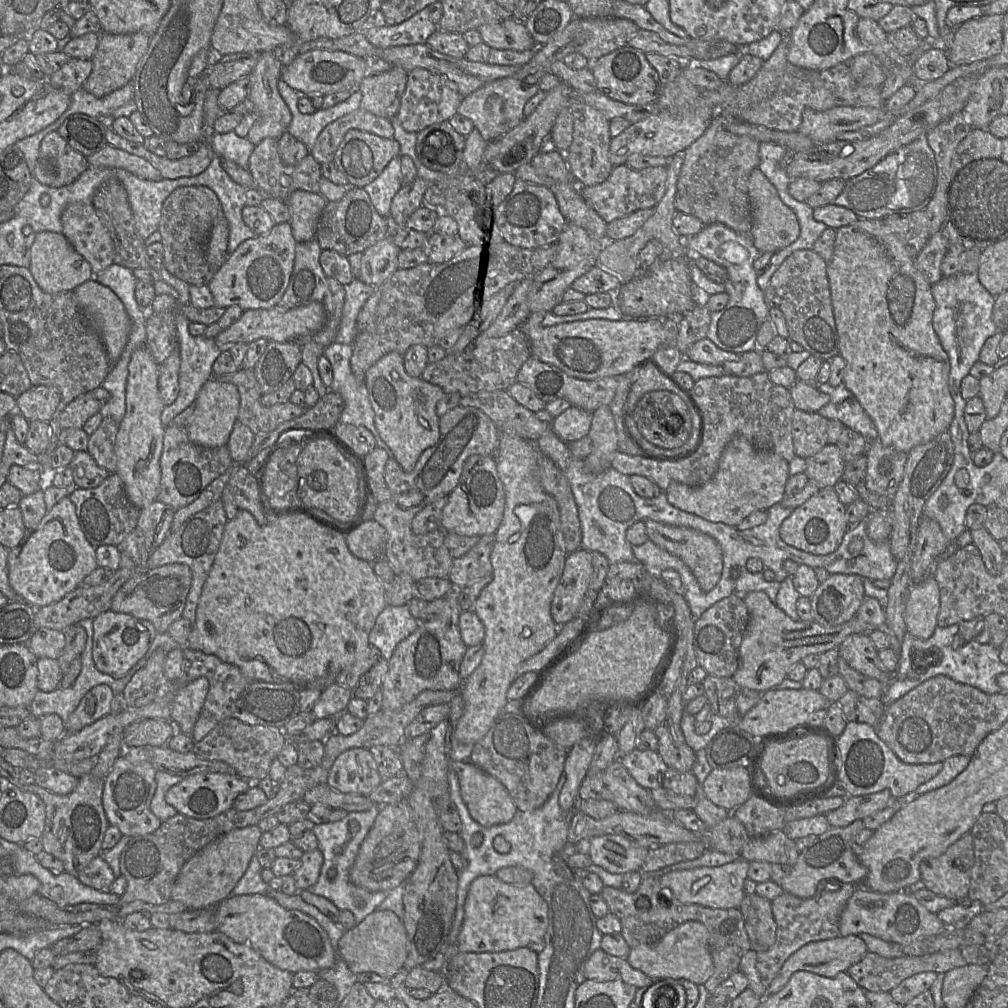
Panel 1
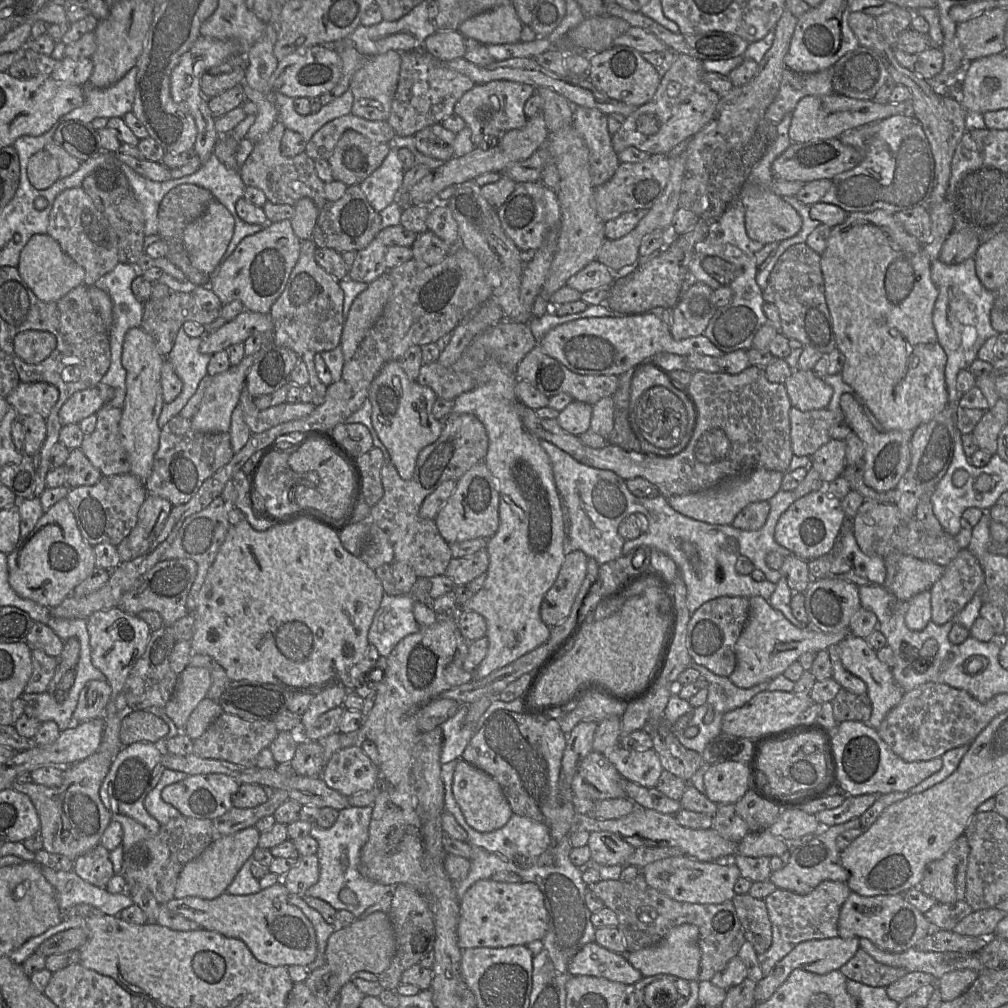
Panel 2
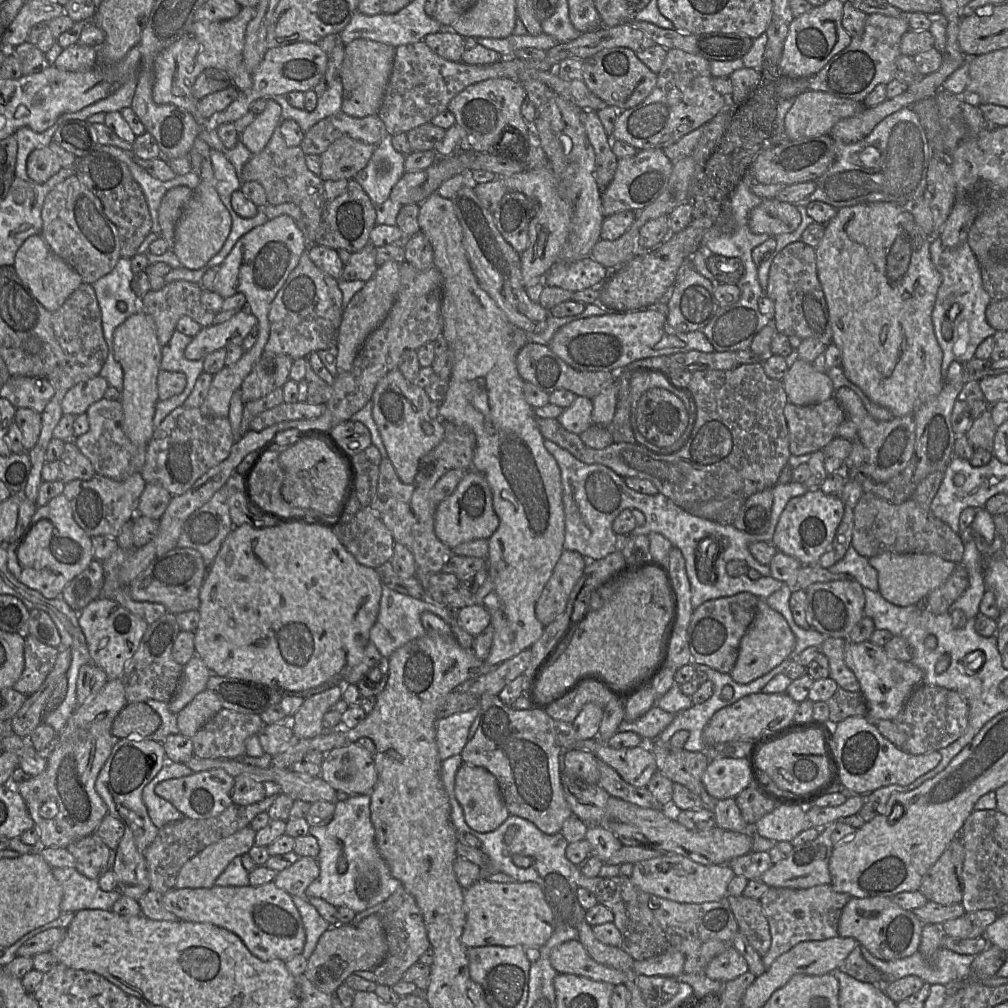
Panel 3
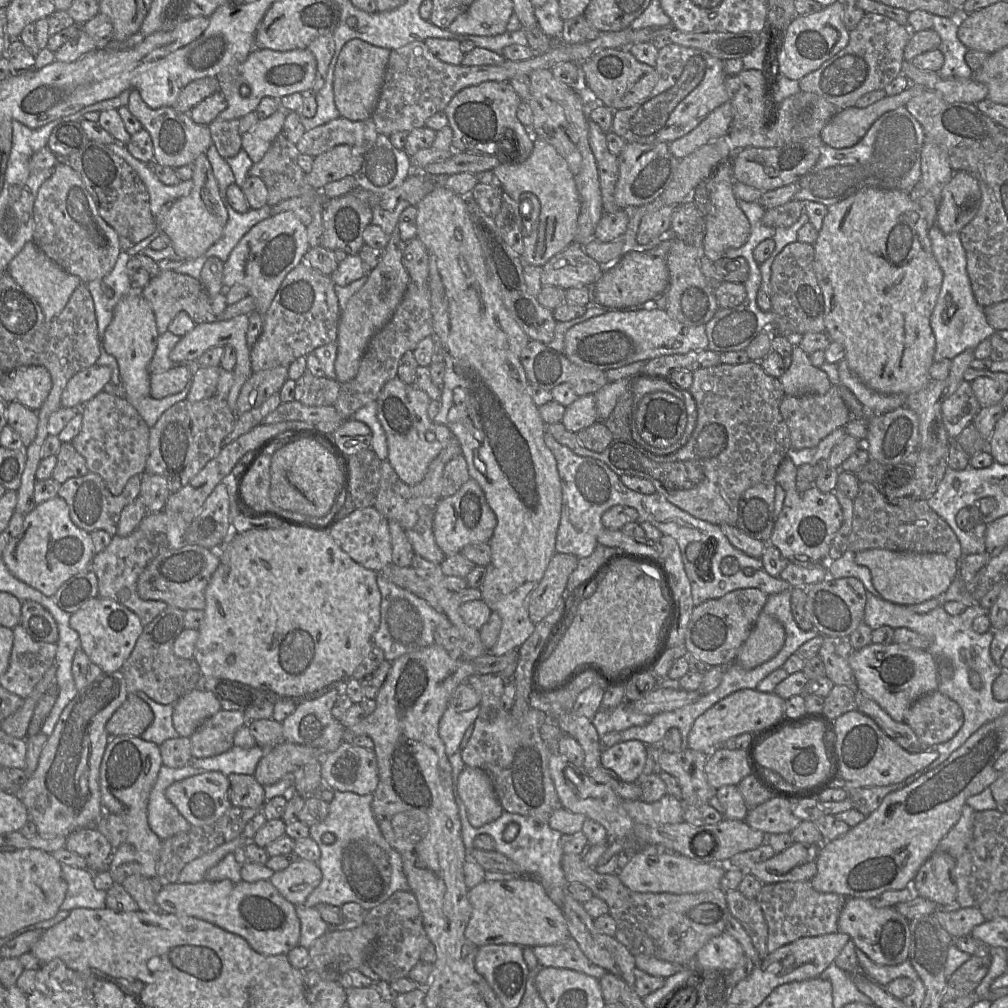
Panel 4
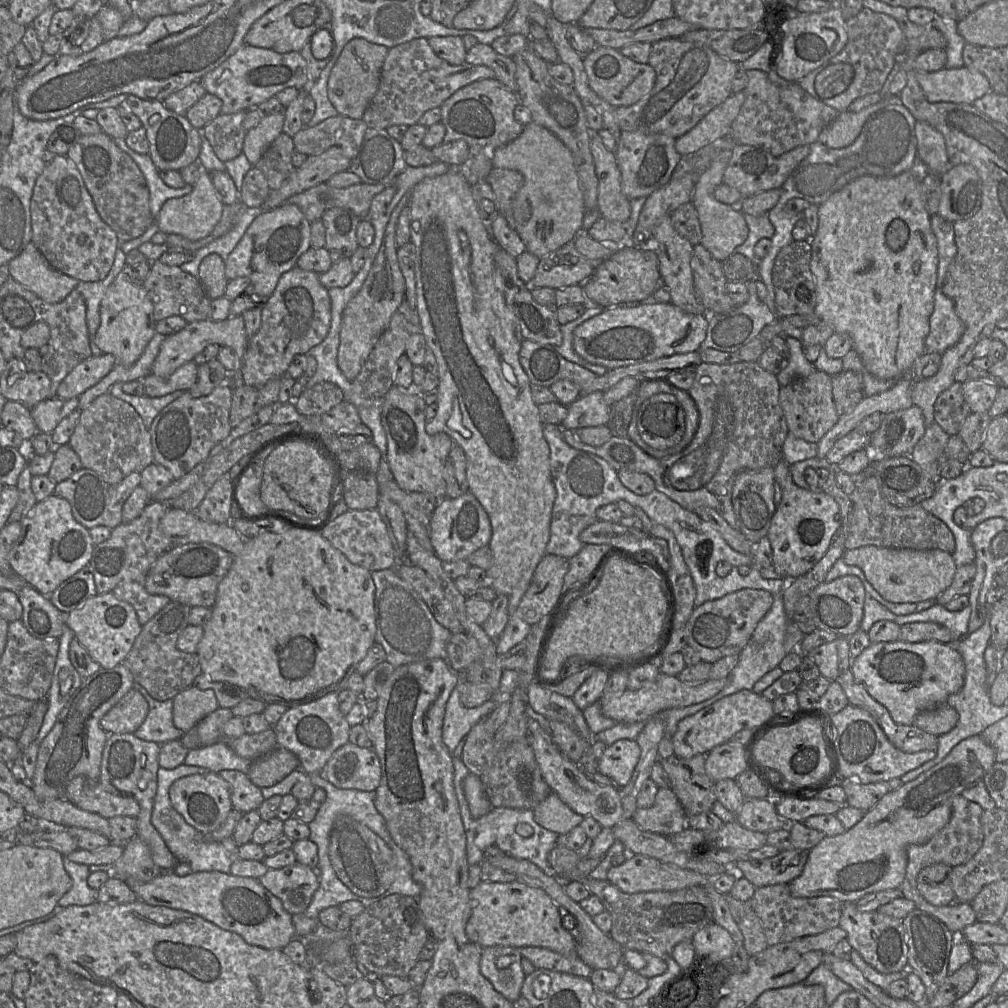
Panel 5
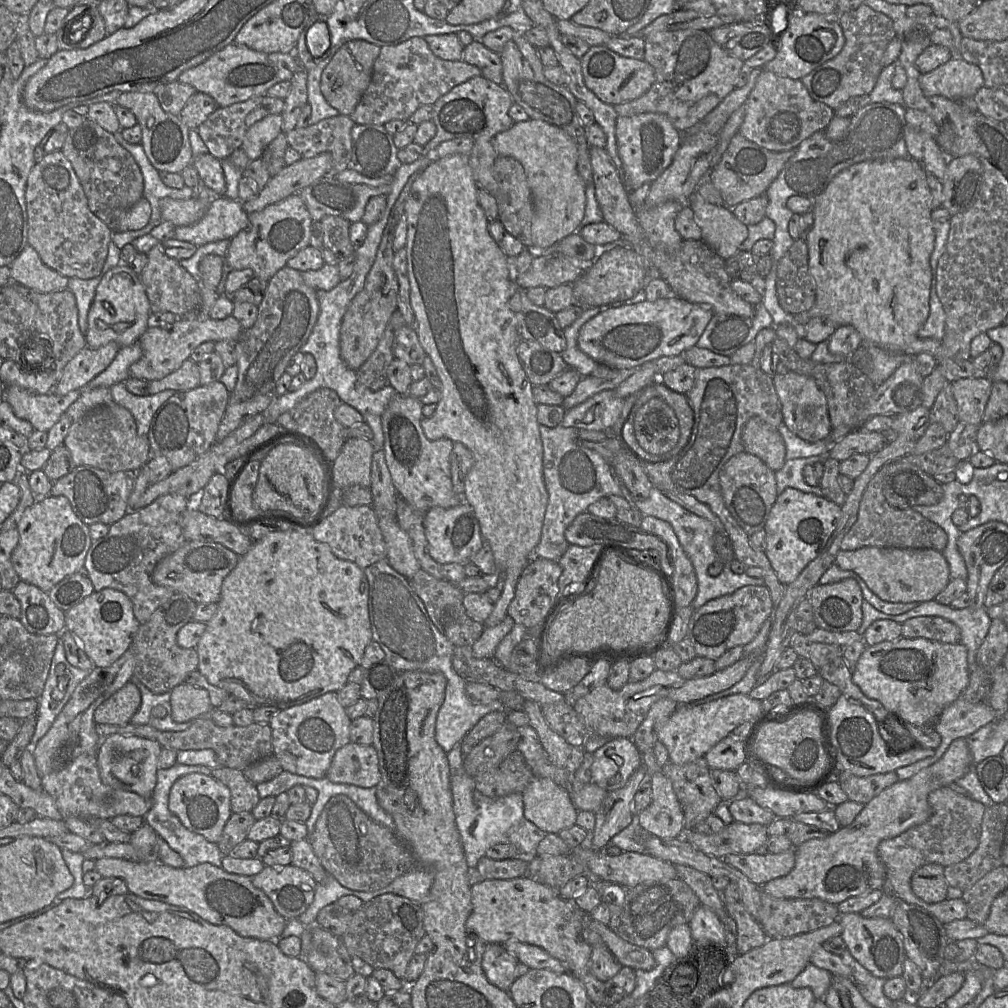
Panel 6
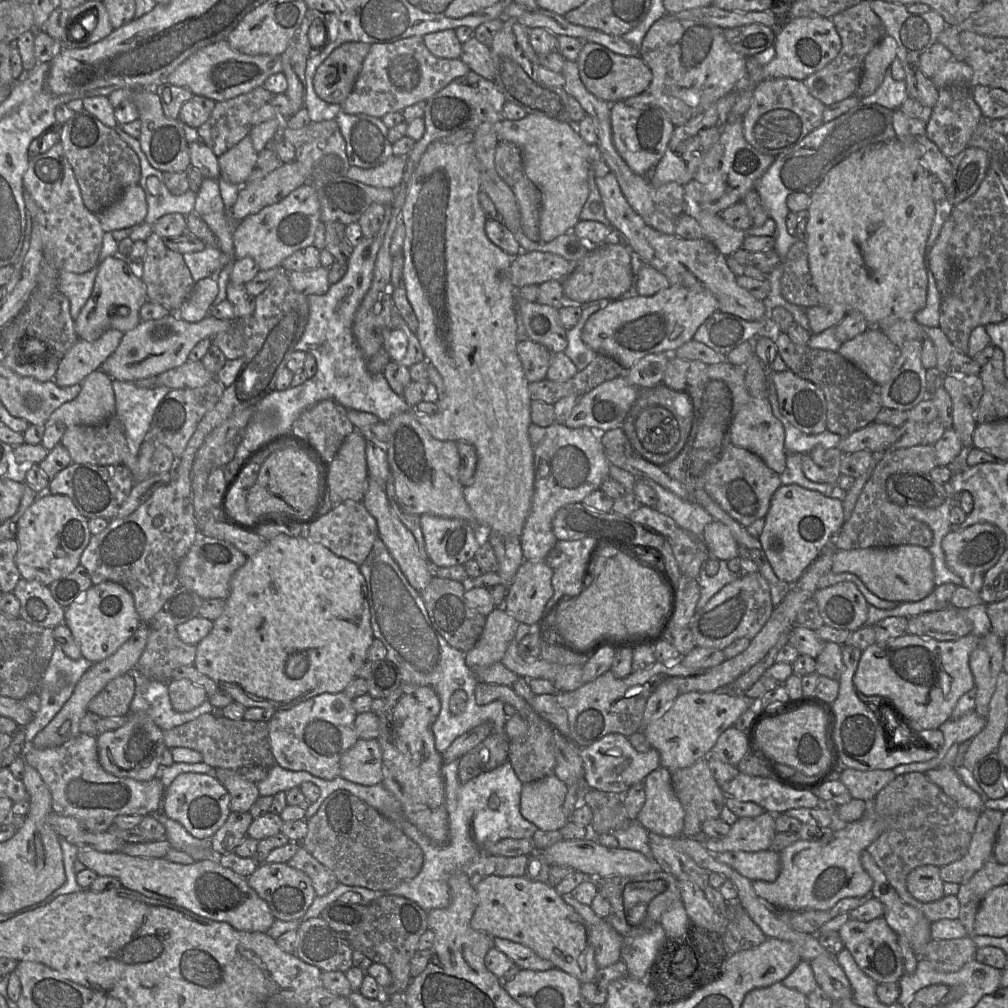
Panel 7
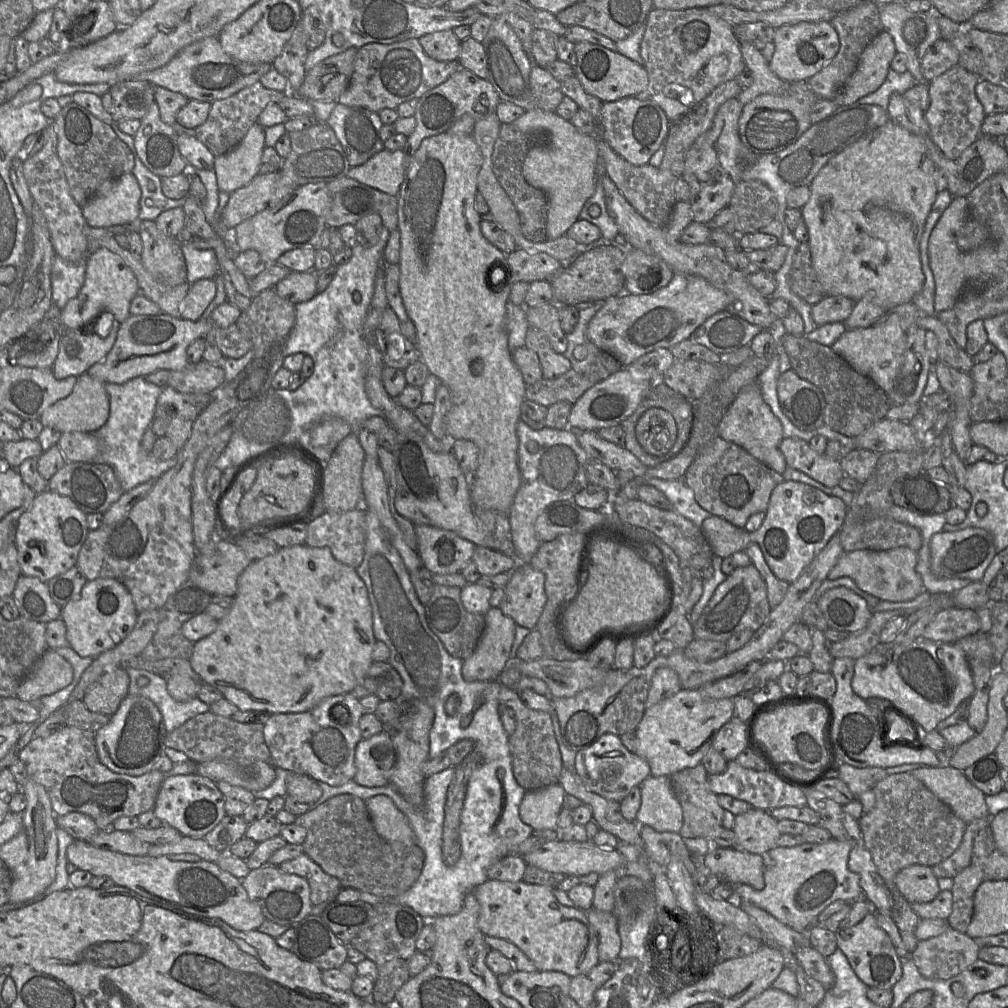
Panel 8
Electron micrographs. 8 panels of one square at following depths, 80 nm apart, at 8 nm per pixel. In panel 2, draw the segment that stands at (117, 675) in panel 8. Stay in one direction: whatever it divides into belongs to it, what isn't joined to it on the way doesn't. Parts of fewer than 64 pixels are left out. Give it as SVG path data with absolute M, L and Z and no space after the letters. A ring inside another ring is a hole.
M147 710L127 711L121 721L119 737L122 746L136 742L159 744L169 733L168 725Z

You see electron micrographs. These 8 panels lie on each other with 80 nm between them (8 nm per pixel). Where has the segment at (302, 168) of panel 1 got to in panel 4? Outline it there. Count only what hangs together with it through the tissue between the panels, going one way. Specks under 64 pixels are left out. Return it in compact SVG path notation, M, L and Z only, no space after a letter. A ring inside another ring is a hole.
M281 132L276 136L263 158L252 165L248 175L256 176L263 180L268 191L267 204L271 207L283 200L295 197L299 197L307 202L312 215L311 222L306 226L308 242L311 248L321 246L322 244L322 213L327 198L324 196L322 189L316 189L307 183L306 173L298 164L299 154L300 152L298 151L296 144L289 141L284 133Z

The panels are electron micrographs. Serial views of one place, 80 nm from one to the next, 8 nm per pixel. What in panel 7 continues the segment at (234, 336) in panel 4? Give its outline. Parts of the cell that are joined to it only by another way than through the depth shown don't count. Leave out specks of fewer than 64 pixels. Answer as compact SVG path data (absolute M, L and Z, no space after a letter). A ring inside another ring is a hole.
M169 314L158 320L141 321L134 329L127 331L117 349L100 367L113 380L135 382L177 368L188 361L190 351L204 339L212 339L221 332L235 327L231 320L220 320L210 315L199 322L187 322Z

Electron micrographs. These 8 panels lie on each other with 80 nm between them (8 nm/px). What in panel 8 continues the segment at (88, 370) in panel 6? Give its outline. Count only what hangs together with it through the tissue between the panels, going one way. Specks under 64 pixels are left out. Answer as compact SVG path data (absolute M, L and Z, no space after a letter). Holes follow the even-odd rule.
M95 319L92 326L83 329L63 328L62 335L59 338L59 351L57 358L52 366L52 371L56 379L64 379L69 376L80 376L95 363L101 361L112 349L118 334L120 323L113 320L112 326L107 336L102 337L93 331L96 324Z

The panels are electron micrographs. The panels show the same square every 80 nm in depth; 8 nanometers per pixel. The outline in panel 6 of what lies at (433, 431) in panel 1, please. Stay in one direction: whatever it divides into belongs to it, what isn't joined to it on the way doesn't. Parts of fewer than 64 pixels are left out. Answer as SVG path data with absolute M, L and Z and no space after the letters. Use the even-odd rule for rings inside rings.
M408 393L396 395L381 415L381 425L385 460L397 495L414 509L427 512L433 507L457 506L463 498L454 492L450 475L454 442L447 438L433 441L426 438L421 427L422 406L420 399Z

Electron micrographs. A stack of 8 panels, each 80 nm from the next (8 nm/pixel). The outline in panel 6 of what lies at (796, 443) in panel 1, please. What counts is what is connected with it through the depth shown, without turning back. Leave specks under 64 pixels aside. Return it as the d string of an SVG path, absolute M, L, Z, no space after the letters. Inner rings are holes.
M794 371L773 375L775 390L781 402L783 422L788 429L807 442L828 439L832 431L827 398L815 380Z

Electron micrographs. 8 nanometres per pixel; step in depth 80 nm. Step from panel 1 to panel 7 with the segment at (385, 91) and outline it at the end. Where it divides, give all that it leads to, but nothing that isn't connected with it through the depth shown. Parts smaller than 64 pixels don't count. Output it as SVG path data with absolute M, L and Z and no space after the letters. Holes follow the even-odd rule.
M346 42L317 68L313 86L319 98L341 105L352 92L370 44Z

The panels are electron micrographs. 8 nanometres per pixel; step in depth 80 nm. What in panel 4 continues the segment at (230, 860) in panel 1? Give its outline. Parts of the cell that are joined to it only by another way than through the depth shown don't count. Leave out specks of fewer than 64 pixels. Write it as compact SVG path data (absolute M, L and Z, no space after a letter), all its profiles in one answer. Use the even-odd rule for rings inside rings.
M239 836L192 860L182 869L178 882L198 883L204 881L209 869L217 865L226 855L234 853L234 851L240 847L244 847L247 842L248 840L246 840L243 836Z

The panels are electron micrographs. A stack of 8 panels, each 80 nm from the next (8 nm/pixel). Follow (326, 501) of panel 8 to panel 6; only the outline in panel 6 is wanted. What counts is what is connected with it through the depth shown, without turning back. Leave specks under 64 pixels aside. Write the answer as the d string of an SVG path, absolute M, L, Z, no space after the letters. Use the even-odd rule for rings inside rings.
M348 438L333 463L334 483L338 491L359 485L370 488L370 472L376 448L363 438Z

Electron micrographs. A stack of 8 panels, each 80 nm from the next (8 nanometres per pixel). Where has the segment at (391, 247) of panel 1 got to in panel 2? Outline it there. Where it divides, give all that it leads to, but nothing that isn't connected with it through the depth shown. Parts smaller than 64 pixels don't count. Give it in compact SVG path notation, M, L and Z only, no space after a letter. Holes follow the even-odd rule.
M374 239L367 247L356 253L347 277L369 285L388 271L385 263L386 250L387 246Z

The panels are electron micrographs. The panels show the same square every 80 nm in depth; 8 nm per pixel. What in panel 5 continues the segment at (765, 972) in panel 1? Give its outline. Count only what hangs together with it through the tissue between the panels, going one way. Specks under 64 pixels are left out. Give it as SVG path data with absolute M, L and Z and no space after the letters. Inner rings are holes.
M788 884L758 887L749 902L760 919L767 945L770 946L803 936L816 935L839 926L844 906L831 896L794 897Z

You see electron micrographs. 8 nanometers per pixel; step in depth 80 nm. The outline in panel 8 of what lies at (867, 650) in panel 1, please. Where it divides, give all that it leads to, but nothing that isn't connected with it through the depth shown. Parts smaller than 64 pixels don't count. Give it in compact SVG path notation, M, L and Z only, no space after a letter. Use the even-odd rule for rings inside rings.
M922 636L900 644L878 643L869 653L855 660L851 687L856 695L867 702L891 702L912 718L913 722L908 720L906 724L916 726L918 733L919 728L925 732L935 730L938 723L950 716L963 701L969 700L975 690L970 666L963 650L955 642L935 642Z

